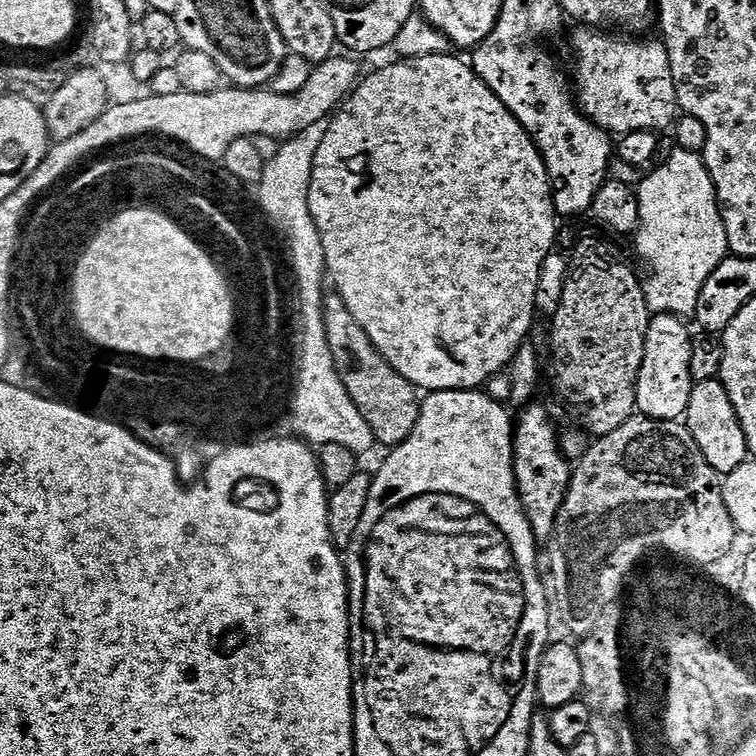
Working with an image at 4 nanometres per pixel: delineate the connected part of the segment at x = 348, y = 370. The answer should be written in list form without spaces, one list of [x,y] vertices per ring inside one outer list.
[[[338,294],[329,295],[324,301],[324,325],[338,378],[342,378],[346,394],[350,394],[354,406],[358,406],[358,414],[366,418],[370,430],[376,436],[376,444],[385,444],[385,449],[391,450],[406,442],[418,422],[421,393],[410,381],[402,378],[402,374],[398,374],[390,362],[386,362],[374,342],[370,342],[366,330],[354,322],[354,314],[350,314],[346,302]]]

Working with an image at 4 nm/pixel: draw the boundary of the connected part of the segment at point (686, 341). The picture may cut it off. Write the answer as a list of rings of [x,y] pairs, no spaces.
[[[656,314],[648,327],[646,336],[646,354],[642,360],[642,370],[636,387],[636,411],[641,416],[649,416],[651,420],[680,420],[688,411],[690,394],[694,387],[690,358],[692,357],[693,333],[688,333],[688,328],[683,319],[678,316]]]

